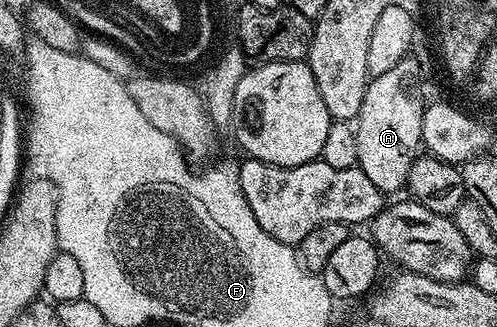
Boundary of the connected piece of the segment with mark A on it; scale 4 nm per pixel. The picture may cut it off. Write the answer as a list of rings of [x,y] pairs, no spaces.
[[[402,59],[389,73],[381,73],[381,77],[368,82],[355,127],[358,167],[385,193],[406,188],[411,162],[420,154],[423,142],[425,100],[419,88],[419,67],[413,59]]]

